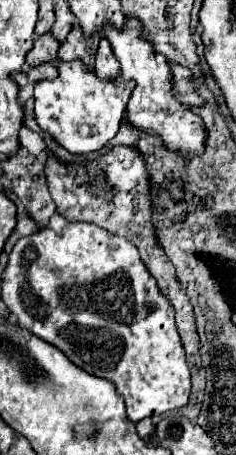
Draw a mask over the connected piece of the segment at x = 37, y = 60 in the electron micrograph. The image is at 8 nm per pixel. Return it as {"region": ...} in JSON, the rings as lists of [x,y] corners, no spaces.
{"region":[[[49,32],[37,36],[33,42],[33,48],[27,54],[27,64],[39,66],[41,62],[53,62],[57,58],[57,48],[59,48],[59,42]]]}

